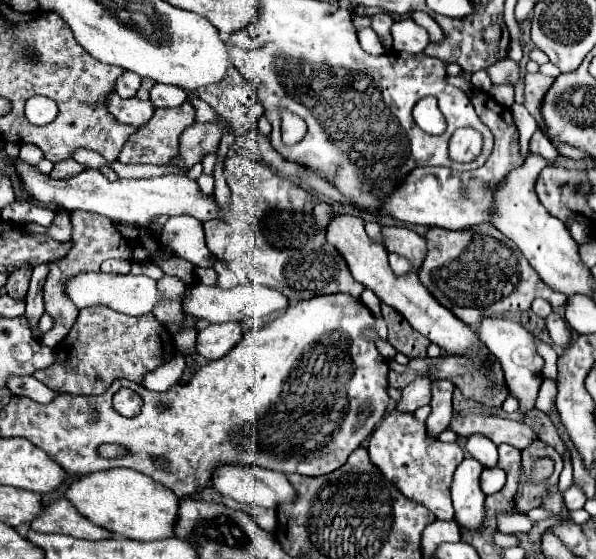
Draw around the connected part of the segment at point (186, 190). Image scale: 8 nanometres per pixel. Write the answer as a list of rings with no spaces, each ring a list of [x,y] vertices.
[[[16,161],[16,169],[20,171],[24,189],[42,205],[50,209],[82,209],[90,213],[106,215],[122,225],[132,227],[148,227],[150,219],[156,215],[192,215],[200,223],[222,219],[220,215],[226,213],[226,207],[220,207],[214,195],[204,195],[196,181],[192,181],[188,175],[164,175],[164,177],[152,177],[152,179],[118,179],[108,181],[100,171],[96,169],[84,169],[80,175],[70,179],[54,181],[48,175],[38,173],[32,165],[24,161]]]

